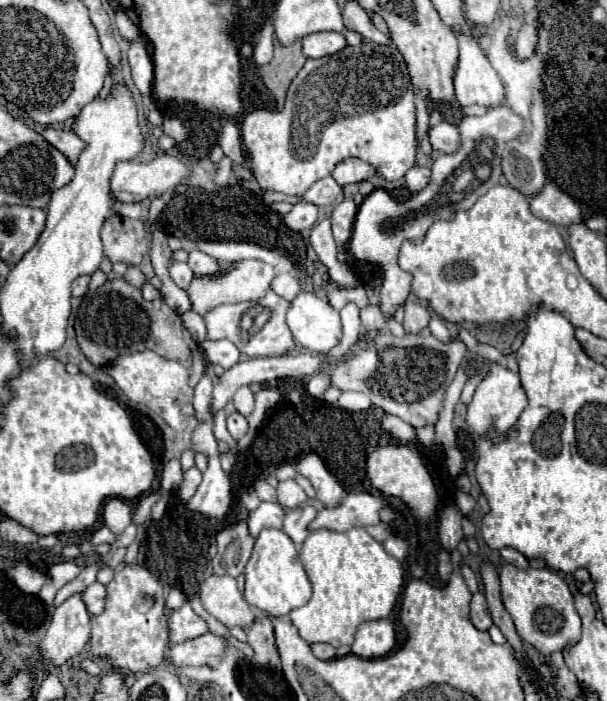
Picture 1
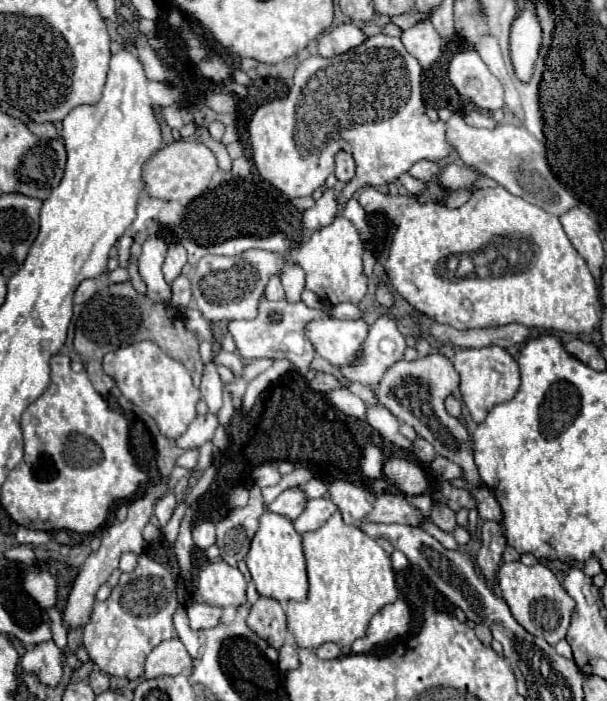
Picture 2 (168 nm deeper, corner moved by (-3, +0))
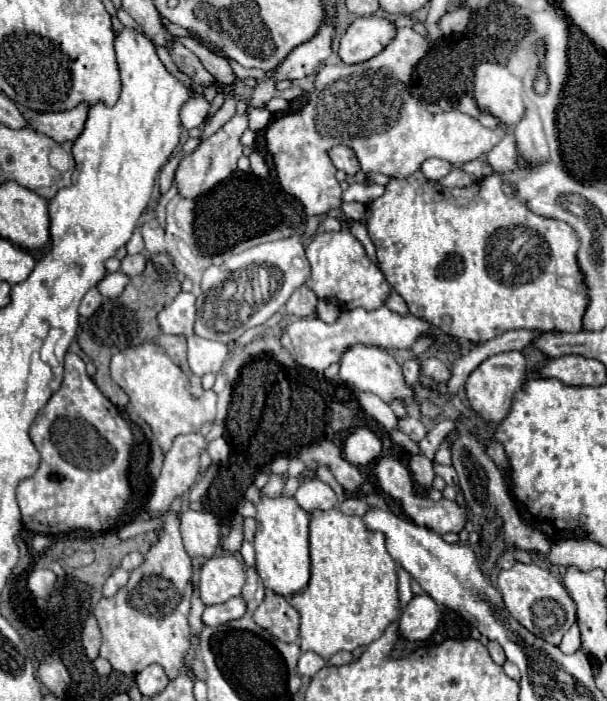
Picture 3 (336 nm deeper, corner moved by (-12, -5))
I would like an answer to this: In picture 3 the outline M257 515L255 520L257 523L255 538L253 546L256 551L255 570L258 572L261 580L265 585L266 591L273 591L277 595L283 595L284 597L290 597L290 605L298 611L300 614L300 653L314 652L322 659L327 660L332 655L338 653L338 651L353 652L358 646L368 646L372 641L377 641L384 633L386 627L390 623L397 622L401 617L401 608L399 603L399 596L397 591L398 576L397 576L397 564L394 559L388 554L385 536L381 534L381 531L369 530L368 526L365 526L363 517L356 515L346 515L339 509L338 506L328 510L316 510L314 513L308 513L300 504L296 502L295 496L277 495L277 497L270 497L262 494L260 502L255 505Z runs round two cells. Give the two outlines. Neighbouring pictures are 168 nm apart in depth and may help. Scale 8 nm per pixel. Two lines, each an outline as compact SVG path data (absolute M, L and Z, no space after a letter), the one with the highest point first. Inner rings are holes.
M262 494L255 505L257 523L253 546L256 551L255 570L265 585L266 591L290 597L302 591L310 580L309 522L311 513L296 502L295 496Z
M338 506L311 513L309 522L310 580L308 585L290 596L290 605L300 614L300 653L314 652L327 660L338 651L353 652L358 646L377 641L390 623L401 617L397 591L397 564L388 554L385 536L369 530L363 517L346 515Z

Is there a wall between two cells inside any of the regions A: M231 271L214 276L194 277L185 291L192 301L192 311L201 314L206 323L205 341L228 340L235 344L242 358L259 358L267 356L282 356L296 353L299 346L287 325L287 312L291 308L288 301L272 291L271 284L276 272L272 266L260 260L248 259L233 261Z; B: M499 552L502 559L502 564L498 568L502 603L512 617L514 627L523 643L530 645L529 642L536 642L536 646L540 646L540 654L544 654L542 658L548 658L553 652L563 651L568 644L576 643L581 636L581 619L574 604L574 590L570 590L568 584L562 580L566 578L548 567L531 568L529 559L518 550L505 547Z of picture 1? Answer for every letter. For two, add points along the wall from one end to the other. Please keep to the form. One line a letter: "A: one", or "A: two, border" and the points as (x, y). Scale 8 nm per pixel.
A: two, border (271, 289), (255, 300), (235, 301), (216, 305), (203, 317)
B: two, border (502, 562), (511, 563), (522, 569), (529, 567)

